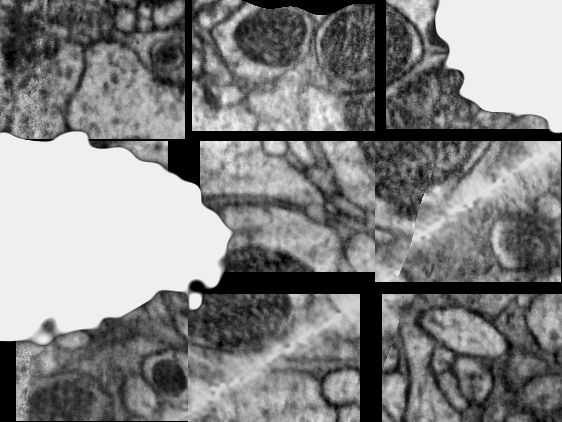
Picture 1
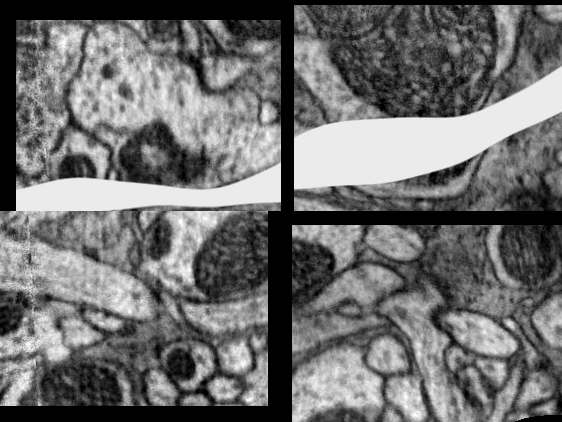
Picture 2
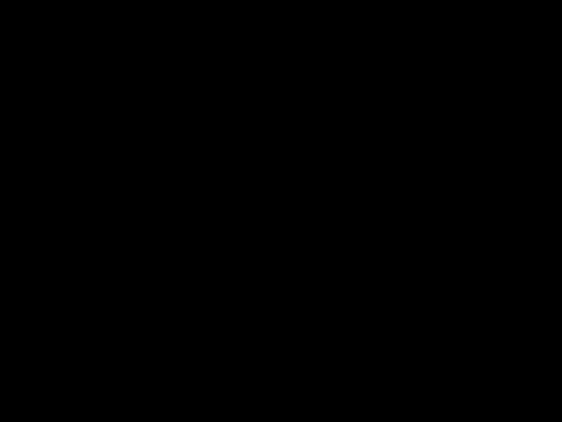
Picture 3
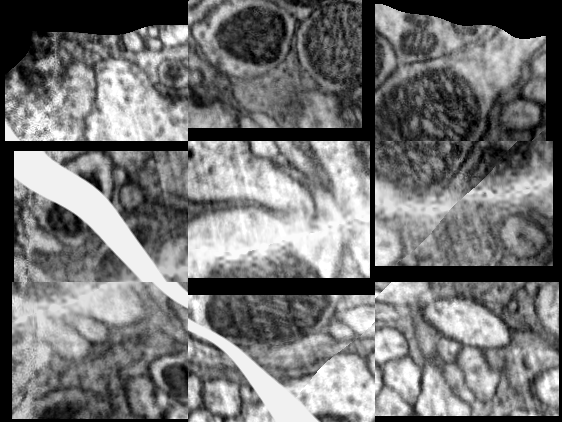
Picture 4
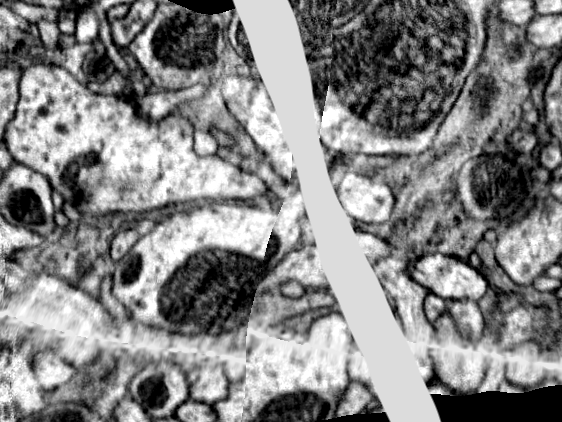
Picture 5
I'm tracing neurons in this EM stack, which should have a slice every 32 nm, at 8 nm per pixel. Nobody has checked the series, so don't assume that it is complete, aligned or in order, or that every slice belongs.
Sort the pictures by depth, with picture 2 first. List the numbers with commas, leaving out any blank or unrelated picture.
2, 5, 1, 4

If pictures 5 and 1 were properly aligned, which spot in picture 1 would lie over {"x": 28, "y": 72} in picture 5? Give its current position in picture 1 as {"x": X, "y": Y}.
{"x": 97, "y": 47}

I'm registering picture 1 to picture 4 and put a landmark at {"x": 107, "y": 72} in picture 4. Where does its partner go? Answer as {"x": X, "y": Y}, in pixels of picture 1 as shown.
{"x": 96, "y": 55}

